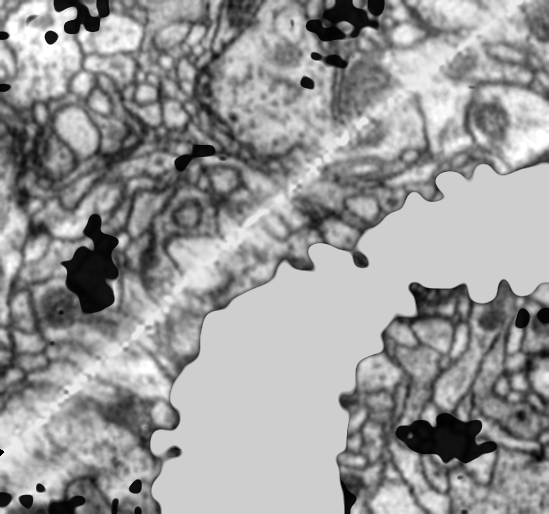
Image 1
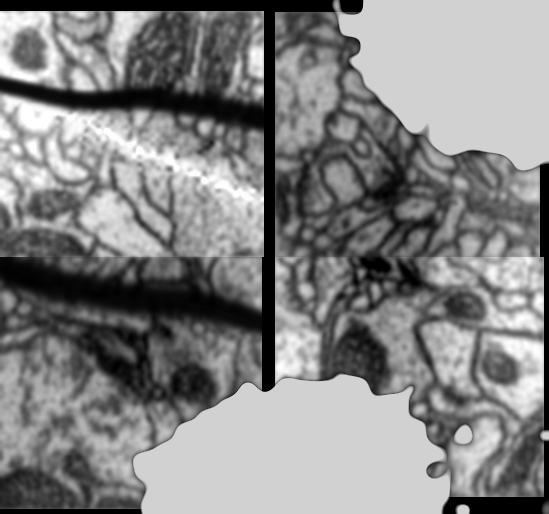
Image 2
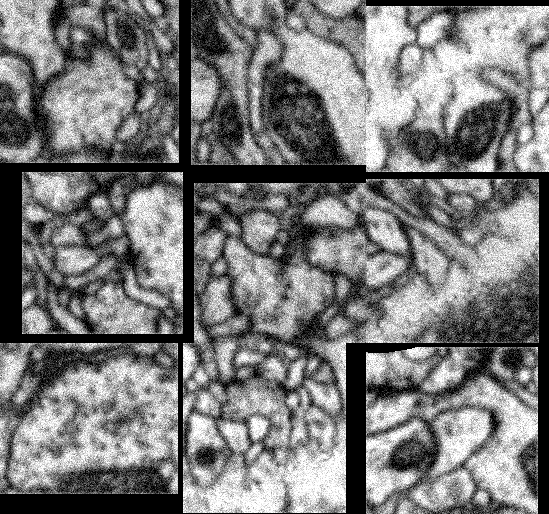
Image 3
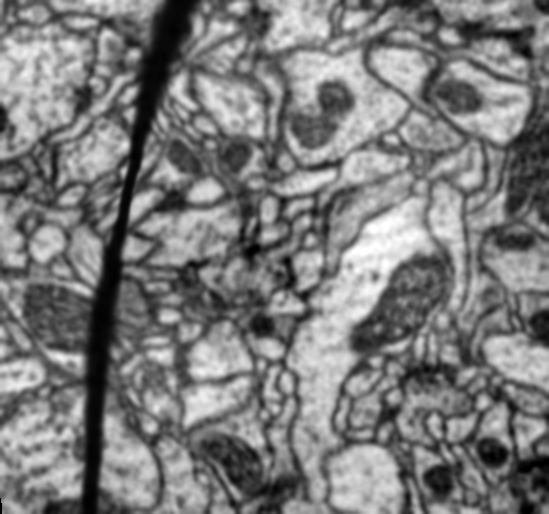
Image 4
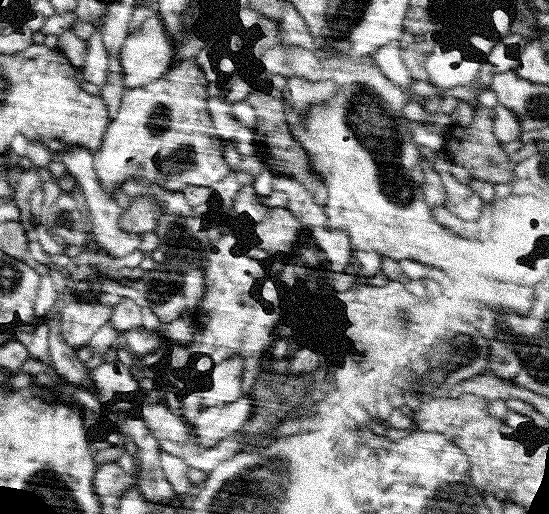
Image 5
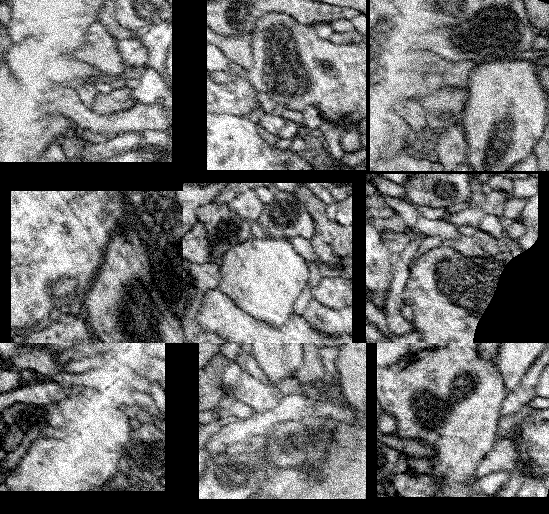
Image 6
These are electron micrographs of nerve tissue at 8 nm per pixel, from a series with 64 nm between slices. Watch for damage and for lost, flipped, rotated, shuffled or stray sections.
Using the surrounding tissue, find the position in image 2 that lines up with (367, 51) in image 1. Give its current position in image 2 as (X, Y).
(358, 312)

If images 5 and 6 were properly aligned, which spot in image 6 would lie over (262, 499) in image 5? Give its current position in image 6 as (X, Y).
(129, 313)

